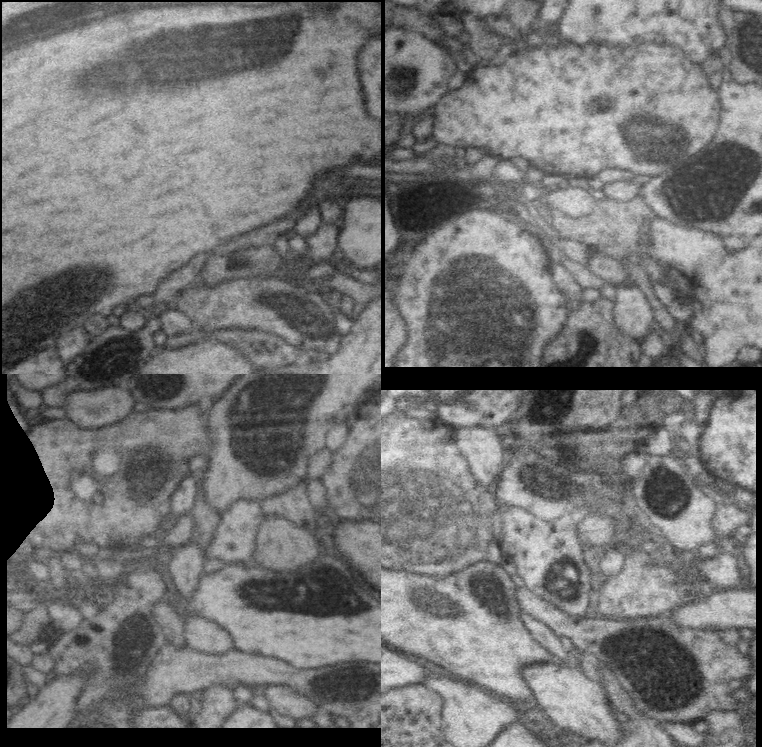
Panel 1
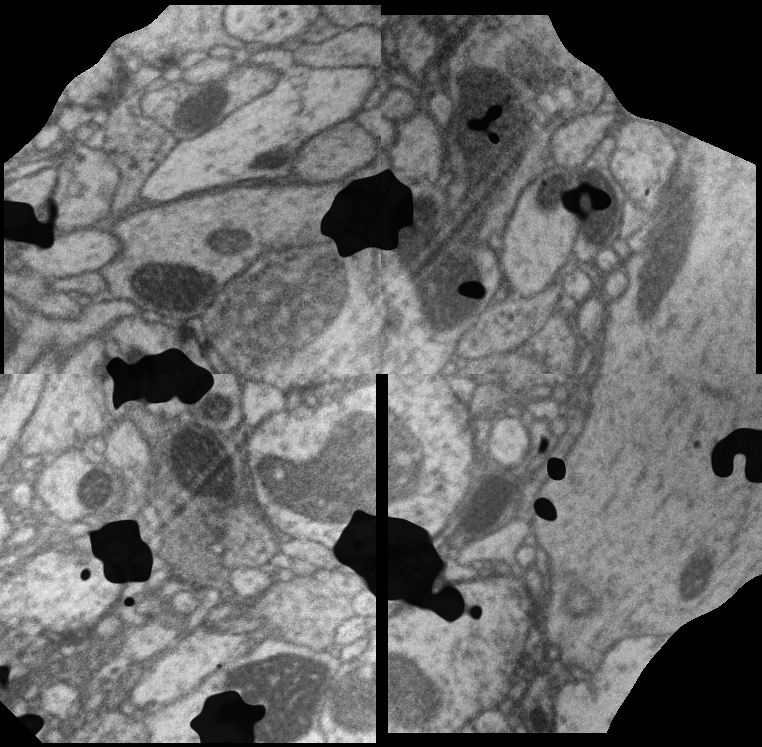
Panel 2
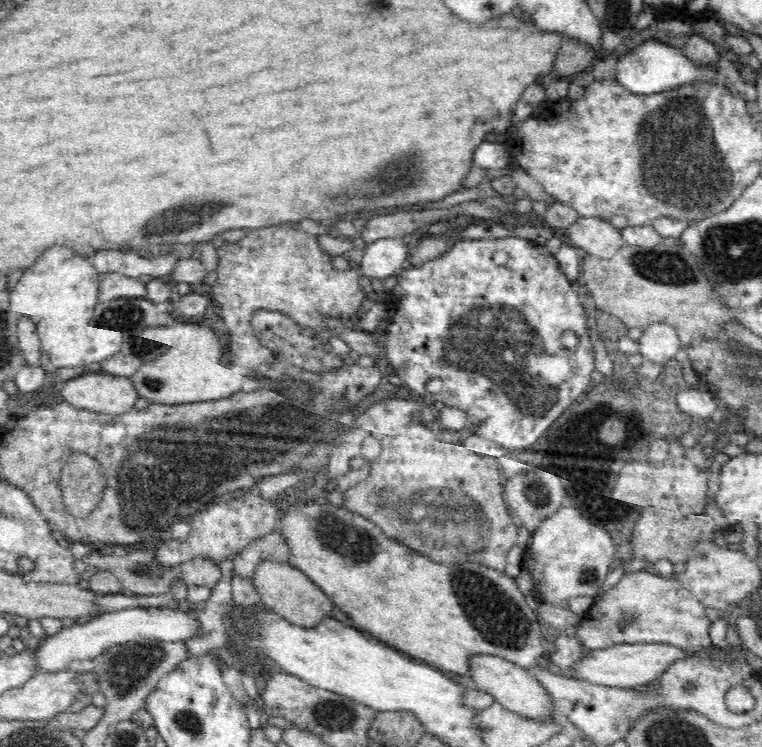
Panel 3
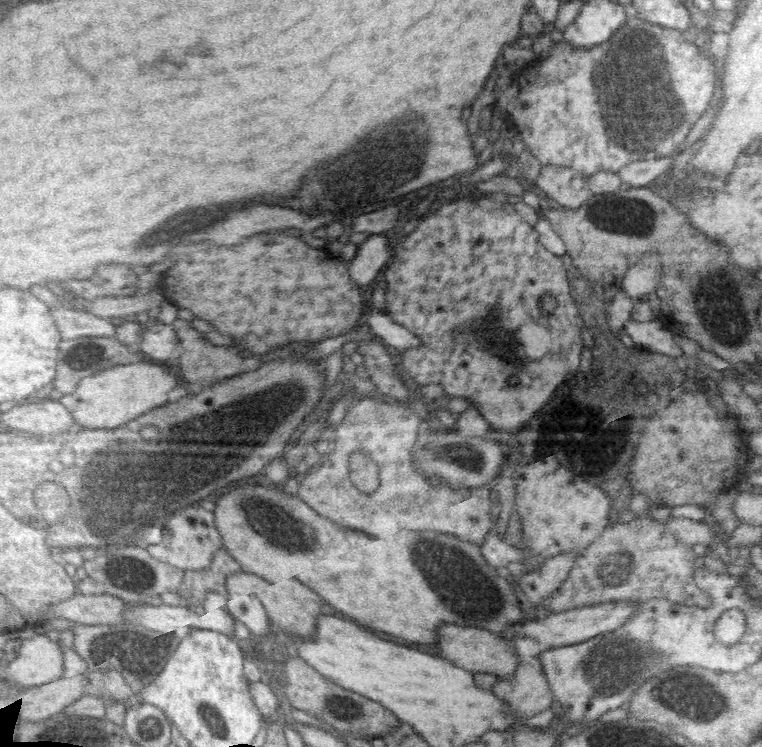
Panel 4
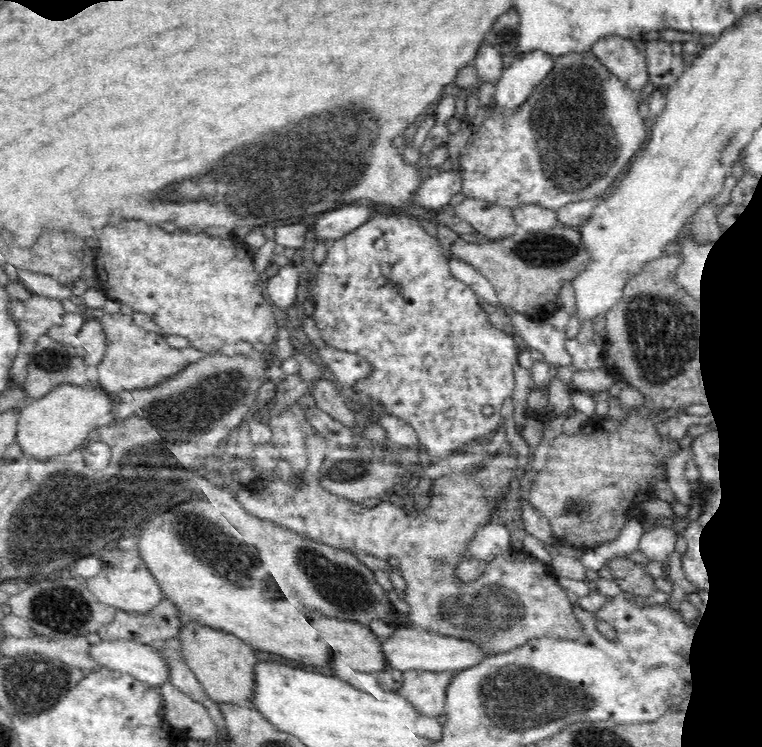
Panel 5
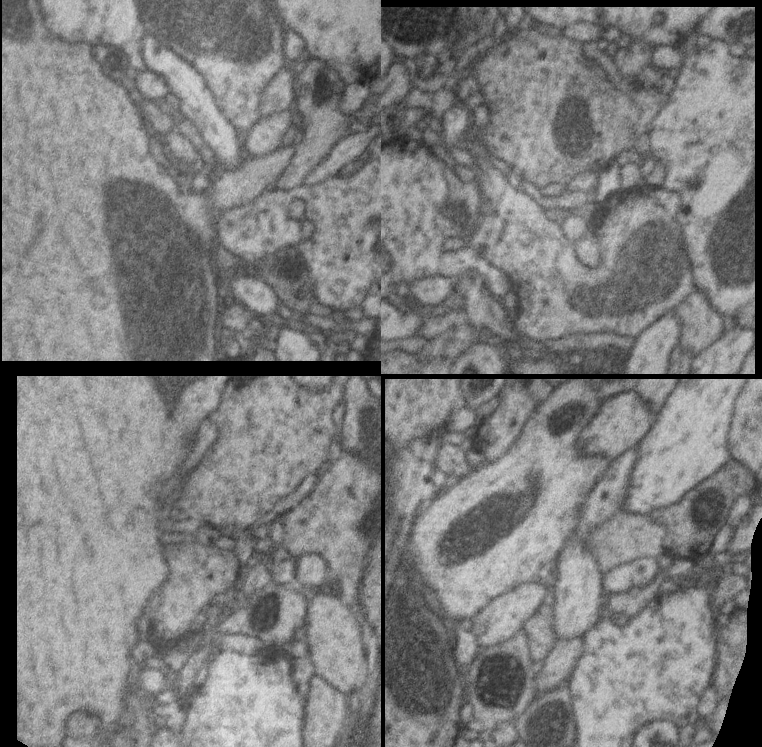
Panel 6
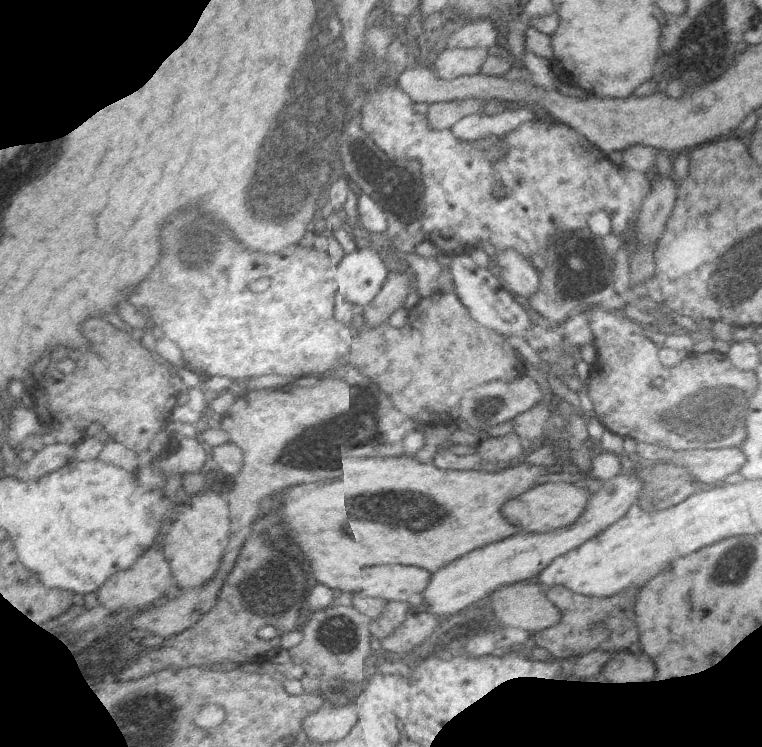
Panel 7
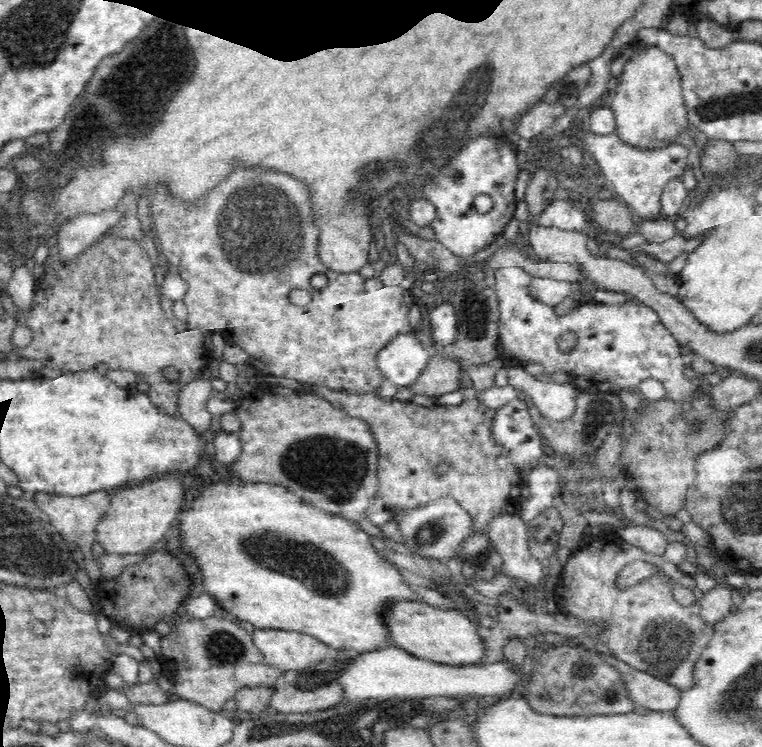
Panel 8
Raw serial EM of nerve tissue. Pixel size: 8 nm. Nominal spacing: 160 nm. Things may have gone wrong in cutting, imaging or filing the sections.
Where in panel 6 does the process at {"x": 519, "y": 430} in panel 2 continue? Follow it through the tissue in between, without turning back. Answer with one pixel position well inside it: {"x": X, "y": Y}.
{"x": 295, "y": 353}

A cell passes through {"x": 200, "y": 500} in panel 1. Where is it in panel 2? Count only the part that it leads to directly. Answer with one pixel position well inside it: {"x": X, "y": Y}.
{"x": 394, "y": 104}

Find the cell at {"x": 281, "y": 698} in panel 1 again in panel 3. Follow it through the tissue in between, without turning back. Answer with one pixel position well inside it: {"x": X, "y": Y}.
{"x": 307, "y": 746}

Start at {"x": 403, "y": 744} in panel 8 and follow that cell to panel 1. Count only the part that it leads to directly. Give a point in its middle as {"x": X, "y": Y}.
{"x": 281, "y": 547}

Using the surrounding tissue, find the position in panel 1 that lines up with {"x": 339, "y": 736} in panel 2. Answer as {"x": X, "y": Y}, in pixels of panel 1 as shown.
{"x": 700, "y": 117}

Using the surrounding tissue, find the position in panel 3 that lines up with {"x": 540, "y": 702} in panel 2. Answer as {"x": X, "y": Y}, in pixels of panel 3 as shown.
{"x": 578, "y": 48}

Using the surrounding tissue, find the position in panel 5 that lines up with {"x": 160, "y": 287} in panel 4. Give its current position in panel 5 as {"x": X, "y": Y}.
{"x": 99, "y": 271}

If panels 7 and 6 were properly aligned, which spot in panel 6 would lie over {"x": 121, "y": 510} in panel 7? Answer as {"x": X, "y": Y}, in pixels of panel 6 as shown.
{"x": 272, "y": 685}

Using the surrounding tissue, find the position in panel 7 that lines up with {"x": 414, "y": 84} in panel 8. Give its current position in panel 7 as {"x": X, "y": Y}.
{"x": 276, "y": 44}

